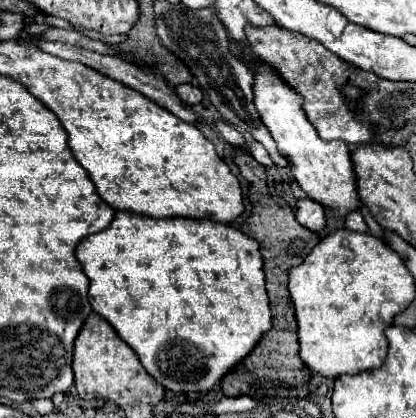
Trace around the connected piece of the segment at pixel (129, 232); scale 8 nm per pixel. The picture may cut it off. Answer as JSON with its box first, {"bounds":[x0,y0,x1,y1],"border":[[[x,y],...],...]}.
{"bounds":[76,210,270,392],"border":[[[118,210],[106,230],[78,244],[76,258],[90,280],[92,310],[136,352],[146,372],[172,392],[210,390],[270,330],[260,246],[228,224],[208,218],[150,218]]]}

